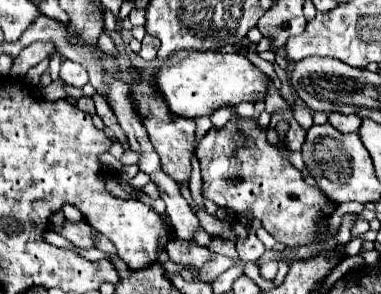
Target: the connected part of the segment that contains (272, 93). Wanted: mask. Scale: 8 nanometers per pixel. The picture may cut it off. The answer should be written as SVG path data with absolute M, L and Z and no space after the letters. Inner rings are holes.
M272 81L268 84L267 97L265 100L265 109L272 115L276 110L287 110L289 106L282 99L279 91L274 87Z

